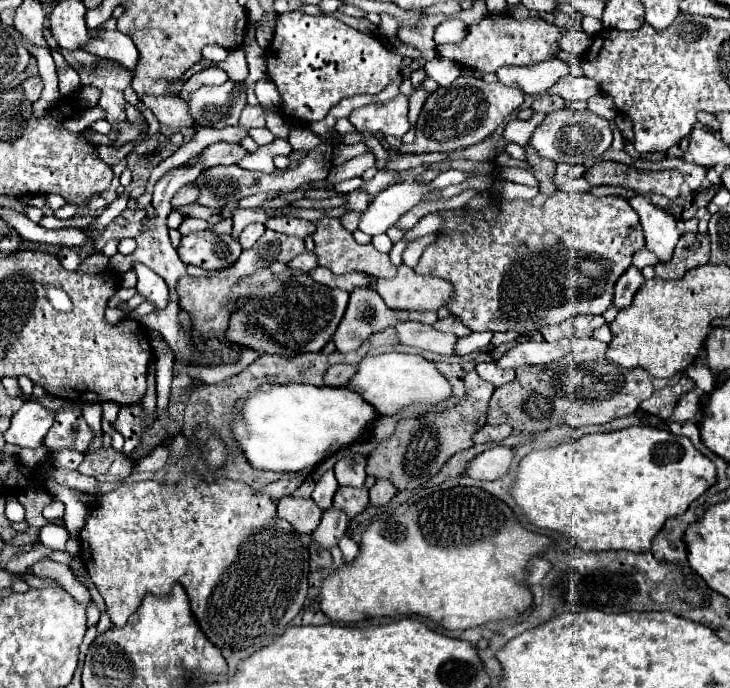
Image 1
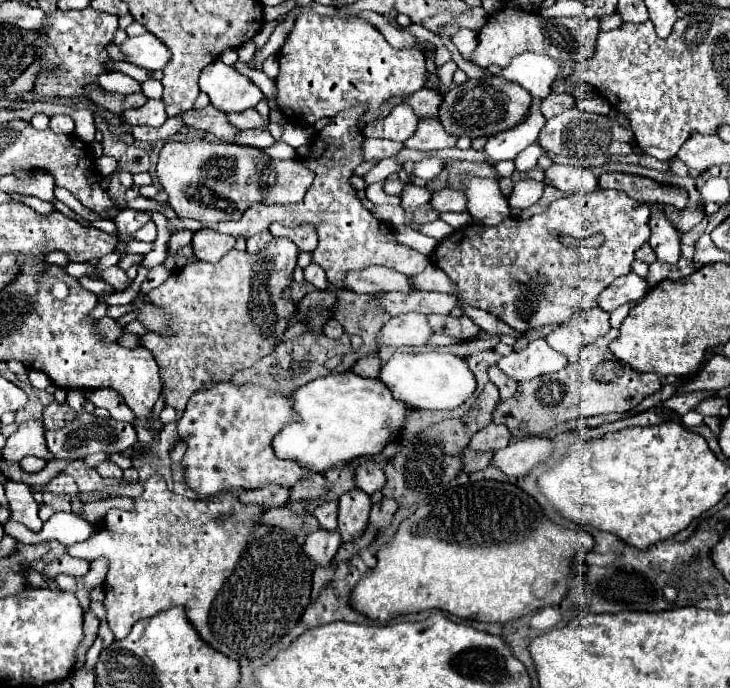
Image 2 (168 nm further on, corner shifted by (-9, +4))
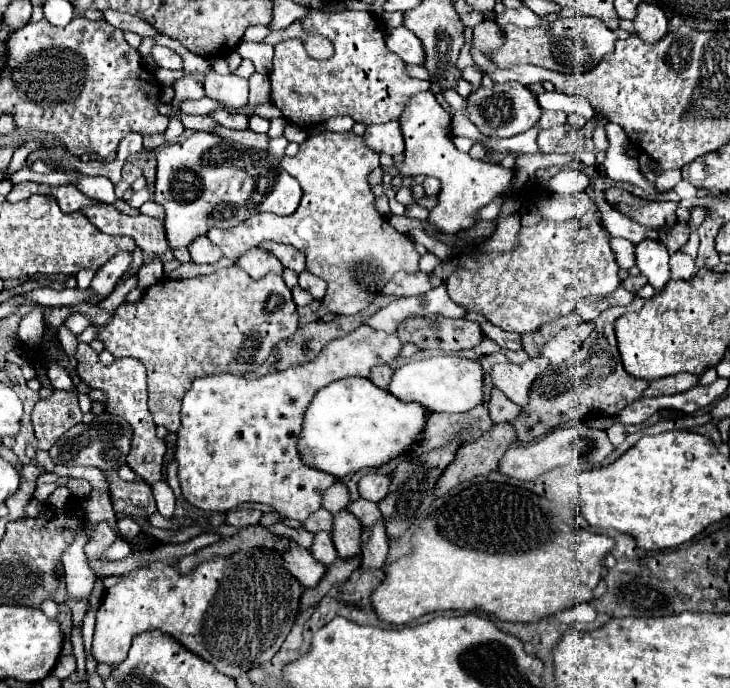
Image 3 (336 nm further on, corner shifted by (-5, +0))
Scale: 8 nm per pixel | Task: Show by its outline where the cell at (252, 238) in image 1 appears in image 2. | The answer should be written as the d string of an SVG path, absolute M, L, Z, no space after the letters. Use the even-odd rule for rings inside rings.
M266 230L266 232L260 232L260 234L256 234L256 236L252 236L250 240L246 240L246 252L248 254L256 254L256 252L260 252L262 248L266 248L266 244L272 240L272 234Z

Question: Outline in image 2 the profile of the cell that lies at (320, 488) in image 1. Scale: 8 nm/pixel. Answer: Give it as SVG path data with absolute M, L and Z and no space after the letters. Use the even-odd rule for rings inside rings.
M330 500L330 502L322 502L316 510L314 510L314 516L316 520L320 522L320 528L322 530L328 530L328 532L334 532L336 530L336 502Z

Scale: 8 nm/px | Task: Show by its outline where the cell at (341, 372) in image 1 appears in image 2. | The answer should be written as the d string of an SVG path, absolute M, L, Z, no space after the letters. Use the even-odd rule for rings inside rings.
M372 354L372 356L366 356L366 358L358 360L358 362L352 366L352 372L358 374L358 376L364 376L364 378L378 378L380 368L382 368L380 358L378 358L376 354Z

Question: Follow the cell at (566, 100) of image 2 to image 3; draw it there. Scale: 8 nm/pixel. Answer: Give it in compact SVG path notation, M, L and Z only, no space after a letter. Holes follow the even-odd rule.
M544 110L540 120L538 120L538 126L540 128L552 128L556 124L564 124L566 122L566 114L564 112L552 112L552 110Z

